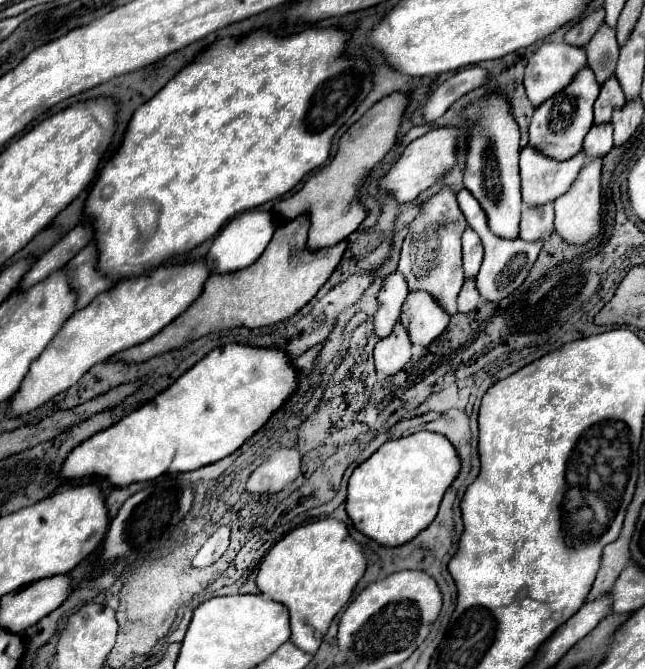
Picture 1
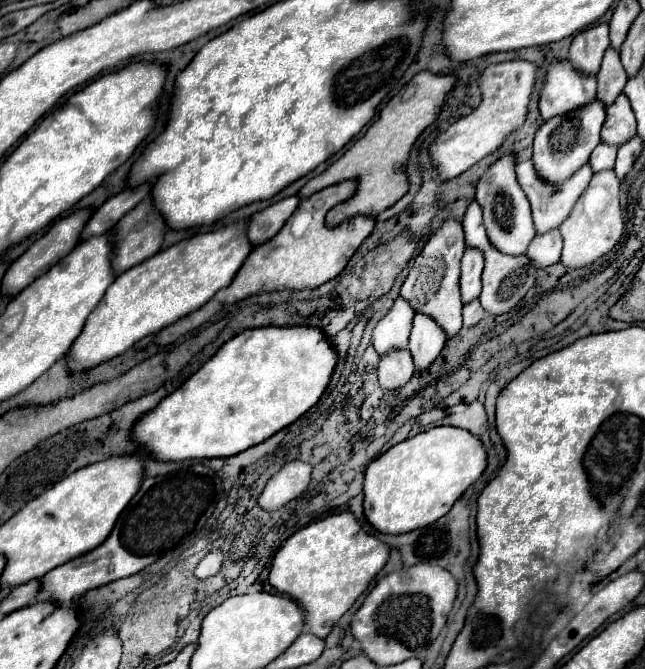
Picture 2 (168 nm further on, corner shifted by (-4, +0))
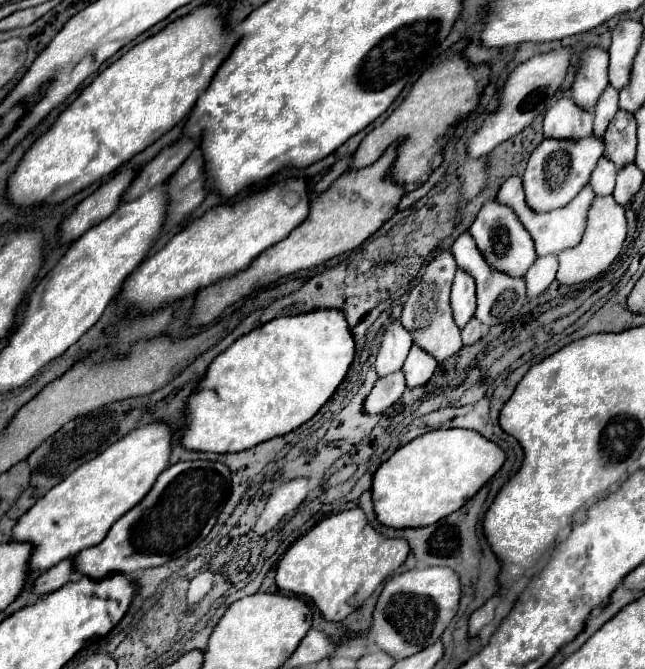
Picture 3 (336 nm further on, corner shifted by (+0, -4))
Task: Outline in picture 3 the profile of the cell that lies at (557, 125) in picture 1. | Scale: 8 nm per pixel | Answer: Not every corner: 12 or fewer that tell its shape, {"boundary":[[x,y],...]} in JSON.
{"boundary":[[544,139],[522,177],[528,207],[568,205],[604,143]]}

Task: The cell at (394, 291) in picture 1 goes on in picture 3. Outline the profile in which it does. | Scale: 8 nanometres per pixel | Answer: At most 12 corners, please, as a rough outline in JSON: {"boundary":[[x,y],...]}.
{"boundary":[[394,321],[374,363],[378,377],[400,371],[412,347],[410,333]]}

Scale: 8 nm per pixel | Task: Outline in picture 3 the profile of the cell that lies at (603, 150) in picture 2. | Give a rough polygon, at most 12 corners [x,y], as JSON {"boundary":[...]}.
{"boundary":[[602,157],[590,177],[596,195],[612,195],[616,167]]}

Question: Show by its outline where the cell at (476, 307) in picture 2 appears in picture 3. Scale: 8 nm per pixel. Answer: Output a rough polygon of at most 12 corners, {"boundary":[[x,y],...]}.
{"boundary":[[476,317],[462,329],[464,345],[474,345],[486,335]]}

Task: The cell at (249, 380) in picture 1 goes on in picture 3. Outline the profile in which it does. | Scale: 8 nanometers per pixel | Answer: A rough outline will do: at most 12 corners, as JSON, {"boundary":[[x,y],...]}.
{"boundary":[[344,313],[252,329],[190,395],[182,445],[294,431],[350,369]]}

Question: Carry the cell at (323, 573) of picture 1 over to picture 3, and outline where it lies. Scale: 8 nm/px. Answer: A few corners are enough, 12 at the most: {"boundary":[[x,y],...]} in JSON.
{"boundary":[[360,507],[280,559],[276,585],[324,619],[356,611],[408,557]]}

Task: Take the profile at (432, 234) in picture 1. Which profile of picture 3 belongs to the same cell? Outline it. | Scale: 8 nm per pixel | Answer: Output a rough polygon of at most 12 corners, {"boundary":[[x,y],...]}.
{"boundary":[[442,251],[400,323],[438,365],[462,349],[452,319],[456,261]]}

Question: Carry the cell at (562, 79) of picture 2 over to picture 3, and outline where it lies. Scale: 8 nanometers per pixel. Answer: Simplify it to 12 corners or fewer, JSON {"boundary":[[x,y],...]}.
{"boundary":[[560,99],[544,117],[544,135],[592,135],[592,111]]}

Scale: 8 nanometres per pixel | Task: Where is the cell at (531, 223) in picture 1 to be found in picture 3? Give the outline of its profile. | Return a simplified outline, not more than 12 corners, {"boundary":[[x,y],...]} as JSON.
{"boundary":[[538,257],[524,275],[526,297],[540,297],[558,271],[556,257]]}

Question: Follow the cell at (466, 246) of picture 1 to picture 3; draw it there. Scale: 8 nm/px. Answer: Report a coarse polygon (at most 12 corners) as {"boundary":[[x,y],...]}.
{"boundary":[[460,269],[452,283],[450,305],[460,329],[474,317],[476,285]]}

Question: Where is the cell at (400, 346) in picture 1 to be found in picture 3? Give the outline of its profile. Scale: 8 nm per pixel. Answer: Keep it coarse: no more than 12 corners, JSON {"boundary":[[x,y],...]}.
{"boundary":[[402,371],[378,379],[364,413],[384,413],[406,389]]}

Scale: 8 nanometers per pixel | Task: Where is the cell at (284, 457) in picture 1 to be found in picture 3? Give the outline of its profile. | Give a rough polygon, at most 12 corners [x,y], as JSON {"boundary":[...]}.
{"boundary":[[308,479],[274,489],[254,533],[290,517],[310,491]]}

